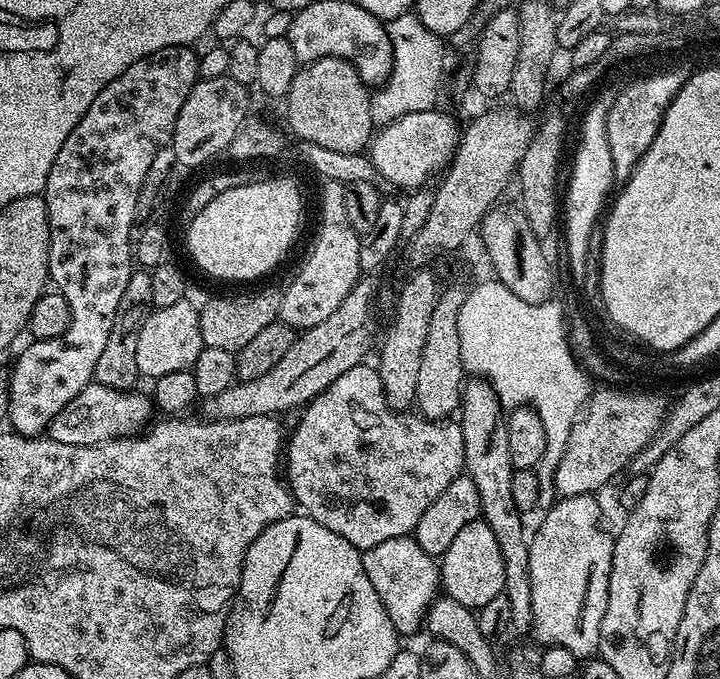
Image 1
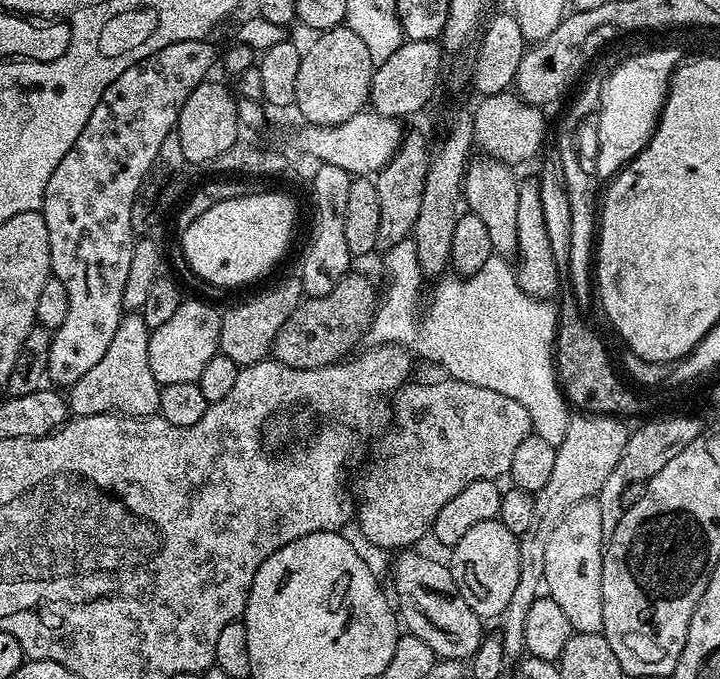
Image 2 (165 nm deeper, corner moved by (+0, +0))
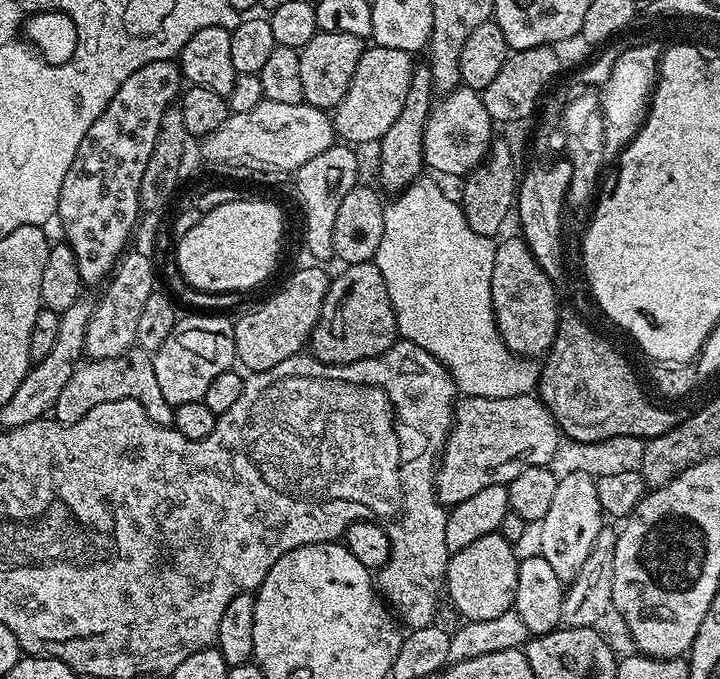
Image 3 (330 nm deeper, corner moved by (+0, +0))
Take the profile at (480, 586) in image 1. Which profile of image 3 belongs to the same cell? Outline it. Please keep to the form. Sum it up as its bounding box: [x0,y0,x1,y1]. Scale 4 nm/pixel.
[446,534,518,621]

